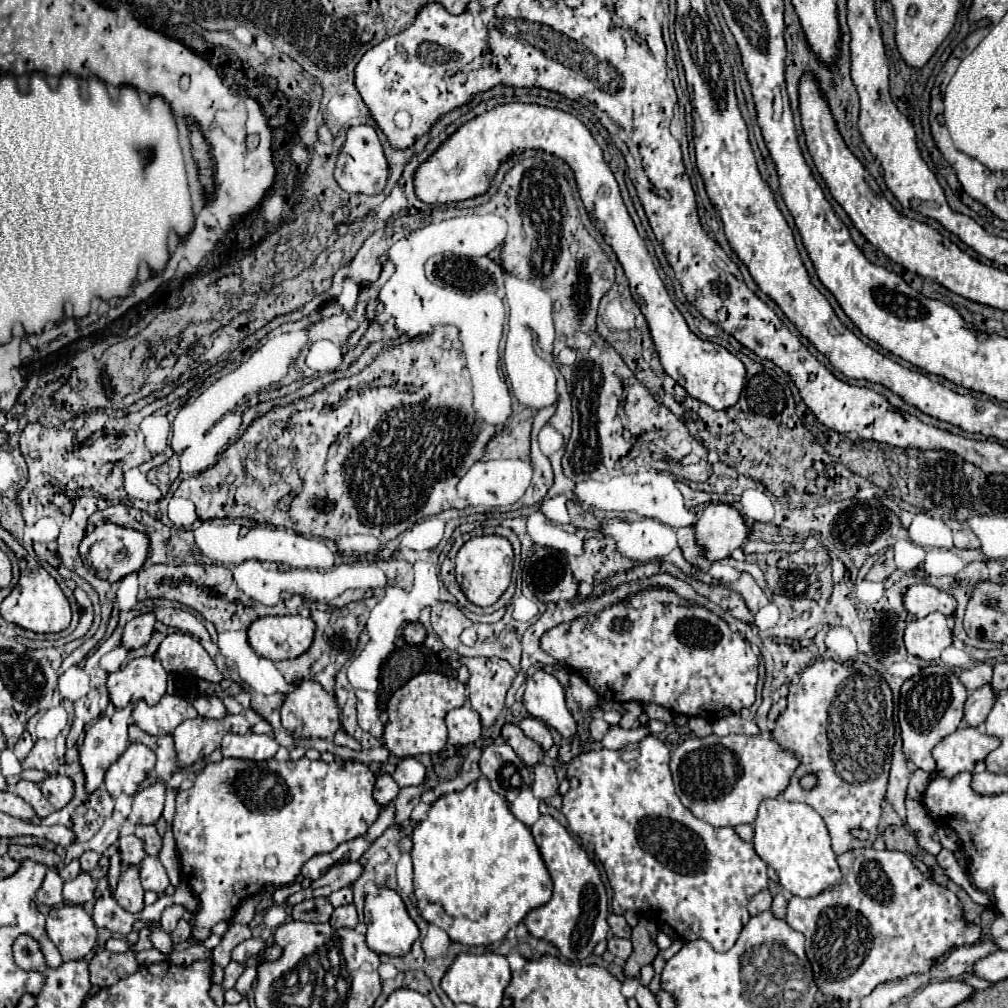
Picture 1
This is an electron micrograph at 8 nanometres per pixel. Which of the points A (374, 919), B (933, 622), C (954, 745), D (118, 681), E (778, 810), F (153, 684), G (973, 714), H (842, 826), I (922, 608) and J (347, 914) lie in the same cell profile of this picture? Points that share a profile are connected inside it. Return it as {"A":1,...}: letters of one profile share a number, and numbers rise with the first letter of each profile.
{"A":1,"B":2,"C":3,"D":4,"E":5,"F":4,"G":6,"H":7,"I":8,"J":9}

